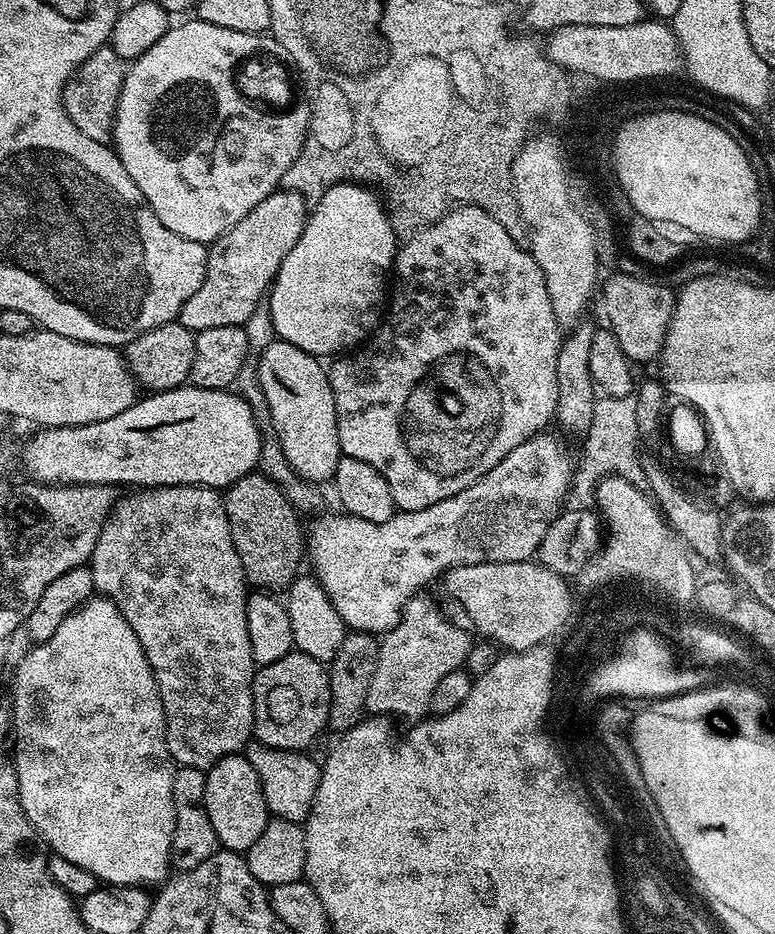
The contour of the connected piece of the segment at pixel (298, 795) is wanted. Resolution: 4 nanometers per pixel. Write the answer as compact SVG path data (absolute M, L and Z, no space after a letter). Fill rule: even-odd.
M259 742L249 743L246 755L250 766L254 766L254 774L258 774L258 782L262 782L262 798L266 798L269 813L275 819L303 825L308 819L314 794L318 790L321 765L317 761L315 764L308 757L307 751L278 750Z

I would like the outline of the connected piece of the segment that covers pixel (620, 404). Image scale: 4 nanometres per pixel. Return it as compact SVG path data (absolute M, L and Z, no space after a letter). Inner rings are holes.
M634 394L616 399L597 397L583 440L582 456L573 469L572 486L566 501L569 507L575 511L587 511L594 502L594 487L607 476L622 477L637 486L645 483L643 463L638 458L640 443Z

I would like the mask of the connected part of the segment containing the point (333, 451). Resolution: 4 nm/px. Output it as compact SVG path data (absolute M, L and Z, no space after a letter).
M279 338L272 339L270 346L259 349L258 356L260 356L260 360L255 361L256 373L262 394L266 396L270 410L271 431L276 431L276 440L280 443L279 455L304 480L319 486L331 481L332 476L336 473L336 467L342 453L338 442L334 390L328 381L325 365L320 365L323 363L317 357L311 356L306 350Z

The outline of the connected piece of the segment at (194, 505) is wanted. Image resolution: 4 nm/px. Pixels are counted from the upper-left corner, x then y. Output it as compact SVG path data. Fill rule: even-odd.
M175 484L165 488L142 488L129 491L129 496L121 495L113 504L111 512L98 534L96 545L92 550L90 567L92 570L93 589L103 599L109 600L118 608L122 618L134 630L146 658L150 662L150 670L158 682L158 694L162 698L164 725L166 726L166 746L170 750L173 761L185 768L210 769L218 761L227 756L235 756L245 751L246 745L253 739L252 715L252 677L255 676L257 664L250 654L250 638L246 634L246 602L250 592L246 587L242 562L231 542L230 526L224 510L221 493L214 488L202 488L199 484Z

